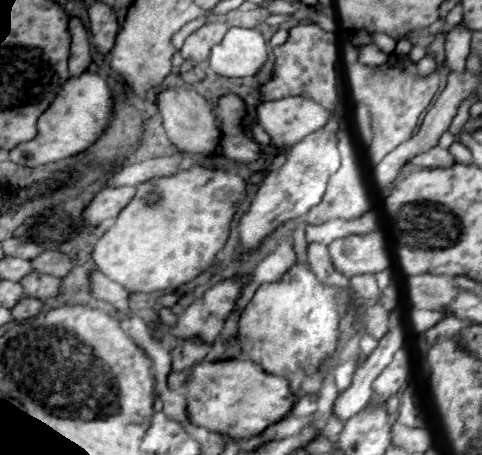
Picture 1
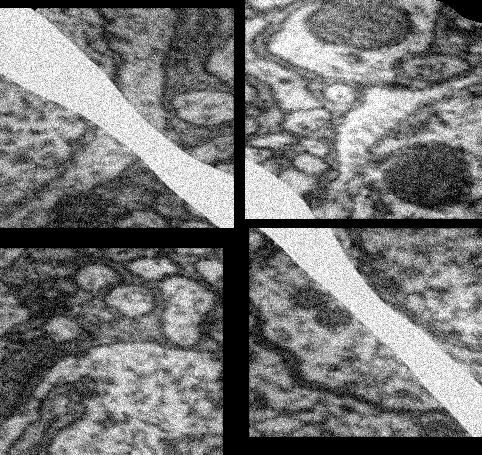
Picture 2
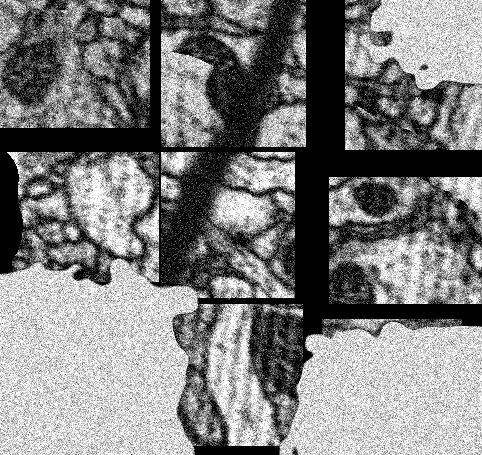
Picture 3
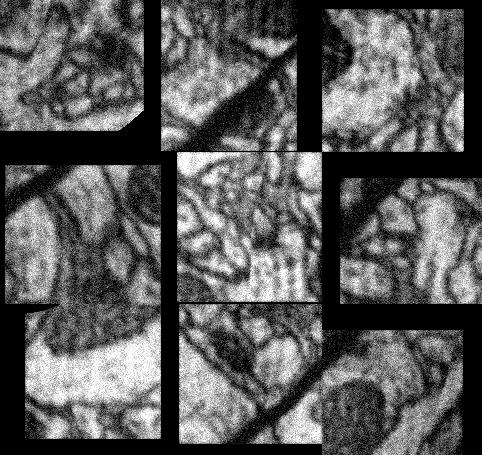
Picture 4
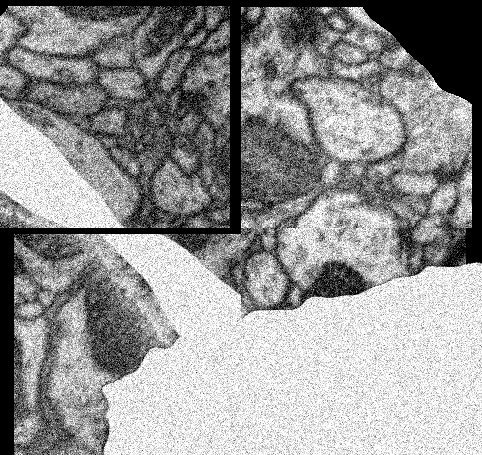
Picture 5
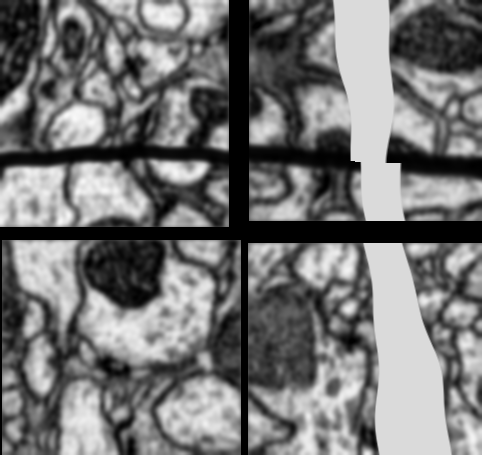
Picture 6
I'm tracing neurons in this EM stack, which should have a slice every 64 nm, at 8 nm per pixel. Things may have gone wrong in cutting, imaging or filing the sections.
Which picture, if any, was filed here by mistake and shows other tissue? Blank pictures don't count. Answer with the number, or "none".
2

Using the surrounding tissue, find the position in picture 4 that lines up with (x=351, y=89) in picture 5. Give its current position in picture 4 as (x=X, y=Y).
(x=35, y=79)

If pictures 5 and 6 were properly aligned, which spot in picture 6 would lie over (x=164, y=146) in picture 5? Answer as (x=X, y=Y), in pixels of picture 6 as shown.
(x=363, y=284)

